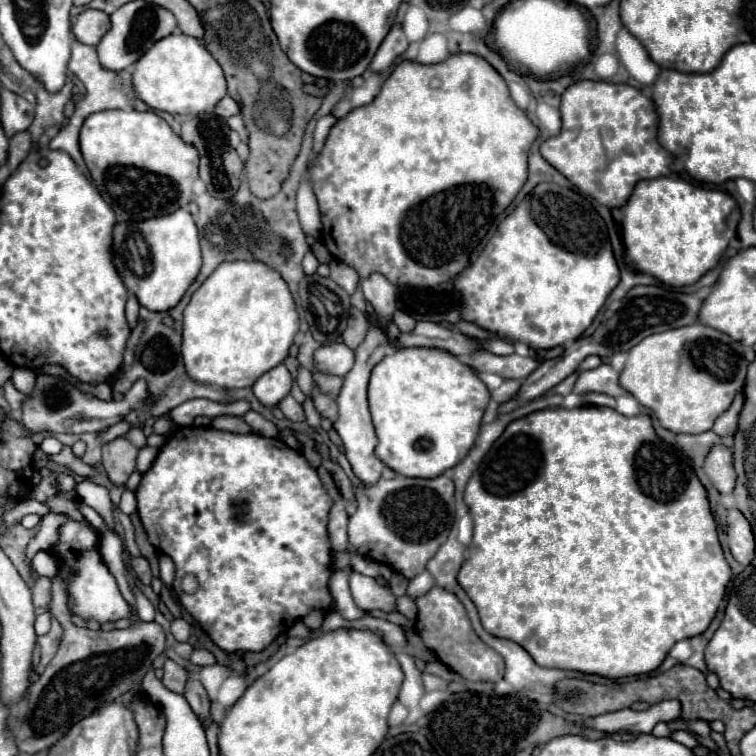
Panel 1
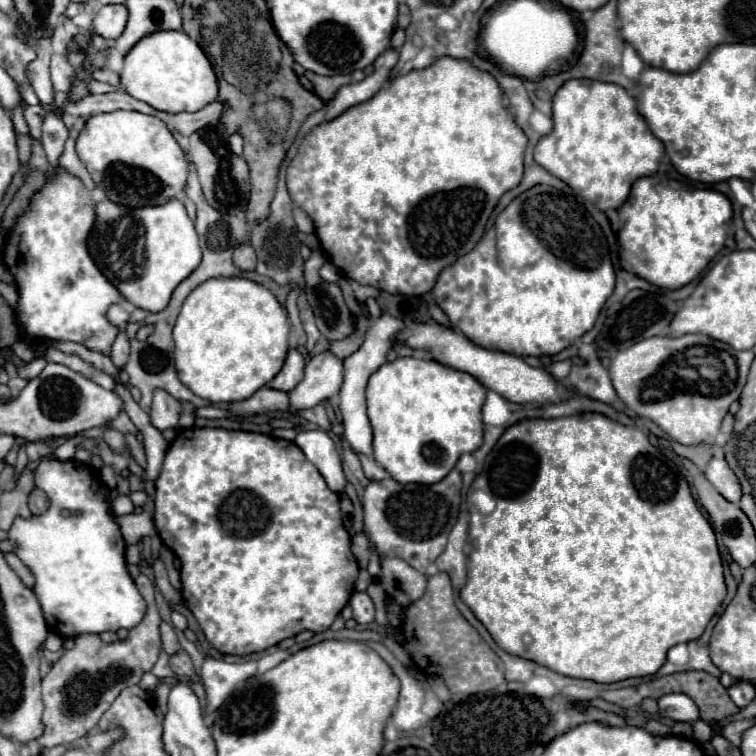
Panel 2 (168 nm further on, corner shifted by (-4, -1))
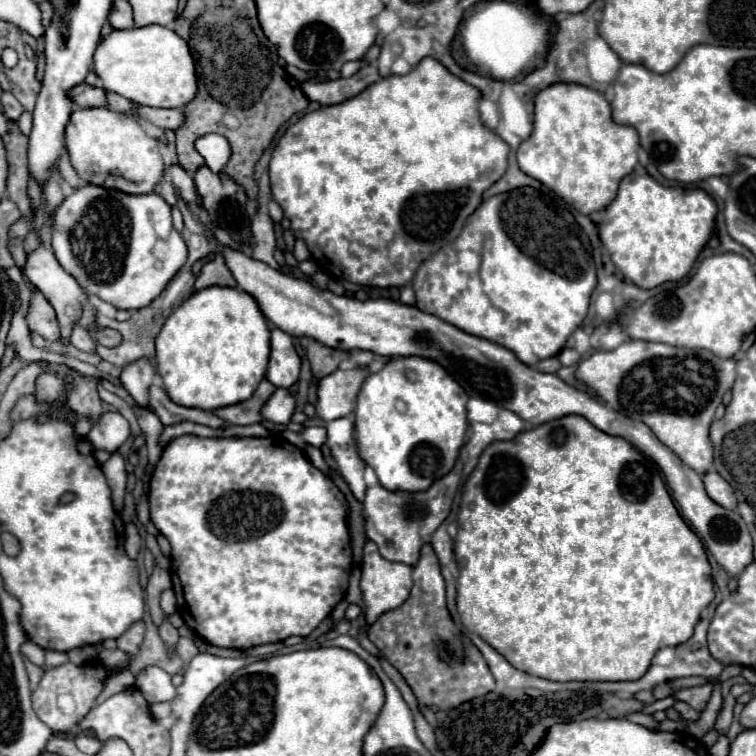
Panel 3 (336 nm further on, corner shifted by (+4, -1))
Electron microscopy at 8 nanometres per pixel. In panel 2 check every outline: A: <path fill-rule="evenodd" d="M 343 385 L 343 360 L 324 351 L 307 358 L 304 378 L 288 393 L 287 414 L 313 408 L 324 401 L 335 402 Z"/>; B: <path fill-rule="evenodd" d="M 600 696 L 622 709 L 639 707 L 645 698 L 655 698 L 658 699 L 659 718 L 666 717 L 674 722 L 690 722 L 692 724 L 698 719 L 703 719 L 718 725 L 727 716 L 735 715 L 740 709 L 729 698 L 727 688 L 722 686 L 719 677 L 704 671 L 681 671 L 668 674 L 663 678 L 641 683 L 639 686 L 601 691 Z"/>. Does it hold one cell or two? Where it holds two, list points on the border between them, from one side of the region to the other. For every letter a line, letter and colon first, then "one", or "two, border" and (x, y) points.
A: one
B: two, border (657, 698), (665, 693), (682, 692), (696, 705), (700, 718)

